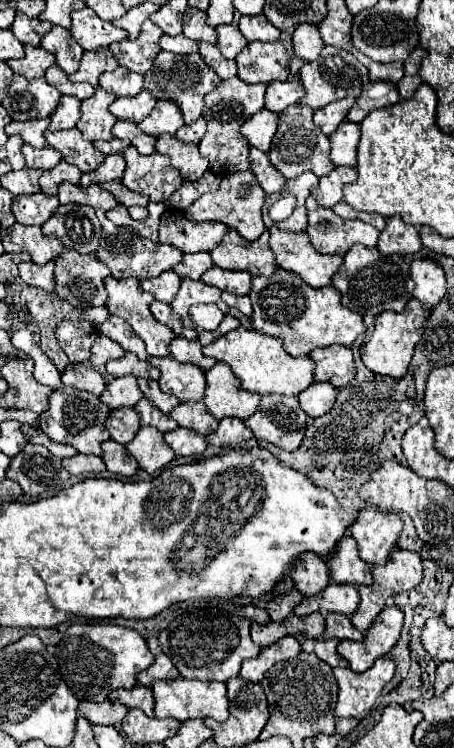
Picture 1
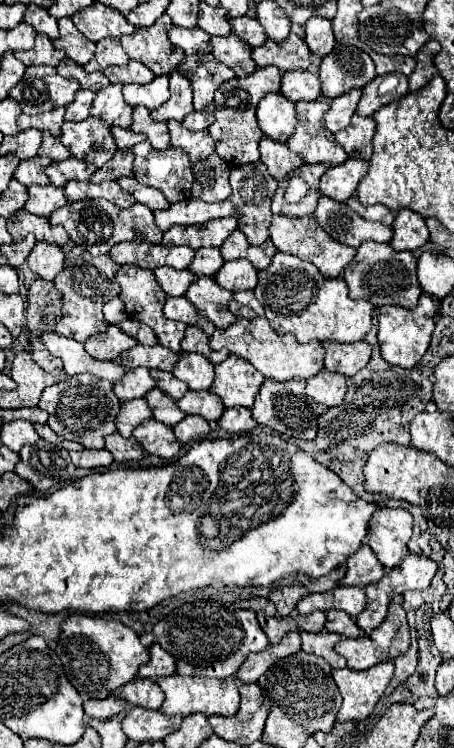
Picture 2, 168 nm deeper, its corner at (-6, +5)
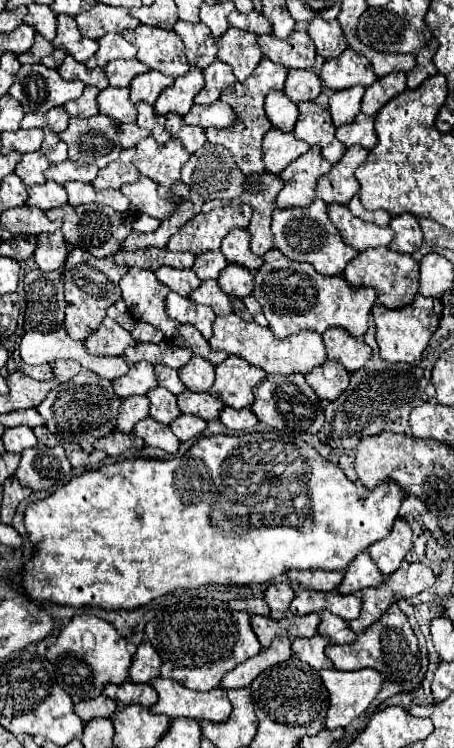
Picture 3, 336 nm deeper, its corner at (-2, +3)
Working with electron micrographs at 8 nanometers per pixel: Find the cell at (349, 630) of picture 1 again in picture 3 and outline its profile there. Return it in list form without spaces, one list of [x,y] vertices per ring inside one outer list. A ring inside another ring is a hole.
[[[323,612],[321,614],[321,624],[319,624],[317,632],[321,636],[331,638],[337,644],[351,644],[357,638],[357,634],[349,628],[349,624],[345,620],[335,616],[335,614],[331,614],[331,612]]]

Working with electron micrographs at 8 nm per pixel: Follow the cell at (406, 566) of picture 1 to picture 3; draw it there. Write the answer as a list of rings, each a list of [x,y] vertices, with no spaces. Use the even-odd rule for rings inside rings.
[[[403,564],[393,574],[385,576],[383,584],[377,588],[367,588],[361,592],[363,610],[357,620],[349,622],[349,628],[361,634],[367,626],[377,622],[391,604],[401,598],[411,598],[435,584],[435,576],[425,564]]]

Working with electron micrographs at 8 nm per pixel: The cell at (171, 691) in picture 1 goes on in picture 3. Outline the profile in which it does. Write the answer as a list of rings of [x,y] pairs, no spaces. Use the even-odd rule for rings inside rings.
[[[161,676],[151,680],[151,686],[159,694],[157,704],[149,708],[153,714],[167,714],[171,718],[187,716],[193,720],[211,720],[211,722],[225,722],[231,714],[227,690],[221,686],[201,692]]]

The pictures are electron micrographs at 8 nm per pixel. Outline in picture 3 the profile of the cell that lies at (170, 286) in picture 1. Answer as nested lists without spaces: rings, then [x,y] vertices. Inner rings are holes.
[[[161,266],[159,270],[155,270],[155,276],[157,276],[157,280],[161,284],[165,284],[167,288],[171,288],[179,296],[189,296],[201,284],[201,280],[189,268],[187,270],[177,270],[177,268]]]

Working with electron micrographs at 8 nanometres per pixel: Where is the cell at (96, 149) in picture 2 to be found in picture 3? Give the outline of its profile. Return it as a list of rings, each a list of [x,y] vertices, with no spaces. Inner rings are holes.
[[[103,114],[91,118],[71,118],[65,132],[59,138],[69,146],[69,160],[95,164],[105,168],[109,162],[119,158],[123,150],[117,140],[117,122]]]

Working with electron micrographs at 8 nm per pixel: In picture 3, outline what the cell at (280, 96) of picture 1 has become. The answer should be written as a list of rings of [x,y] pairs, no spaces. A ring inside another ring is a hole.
[[[289,70],[283,92],[293,102],[315,100],[321,92],[321,80],[311,70]]]

